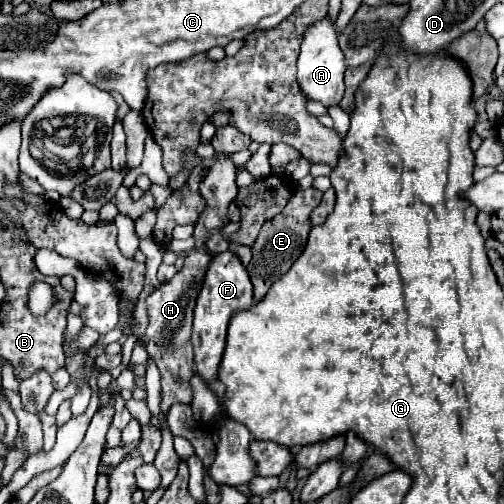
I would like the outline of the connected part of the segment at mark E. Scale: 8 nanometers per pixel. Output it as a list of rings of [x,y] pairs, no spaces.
[[[316,188],[296,190],[290,196],[286,208],[262,226],[262,230],[260,230],[260,234],[252,246],[252,260],[248,264],[248,274],[250,274],[250,280],[254,284],[254,300],[256,302],[260,302],[266,296],[270,286],[282,274],[286,274],[290,270],[290,266],[294,264],[294,260],[302,254],[306,240],[308,240],[308,232],[312,228],[310,212],[320,204],[320,200],[322,200],[322,192]]]

